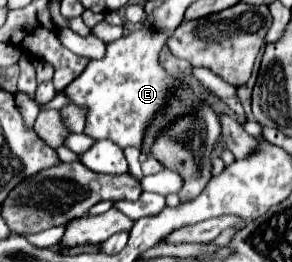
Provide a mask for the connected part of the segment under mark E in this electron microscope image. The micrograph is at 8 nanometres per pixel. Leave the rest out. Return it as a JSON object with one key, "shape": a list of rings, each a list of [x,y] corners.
{"shape":[[[150,22],[142,24],[142,30],[132,33],[131,40],[116,40],[106,46],[106,56],[90,60],[82,76],[78,76],[64,92],[74,104],[88,108],[84,134],[96,140],[112,140],[120,148],[142,148],[146,130],[152,120],[166,112],[176,88],[184,84],[182,78],[170,76],[159,62],[159,54],[170,32],[156,30]]]}

